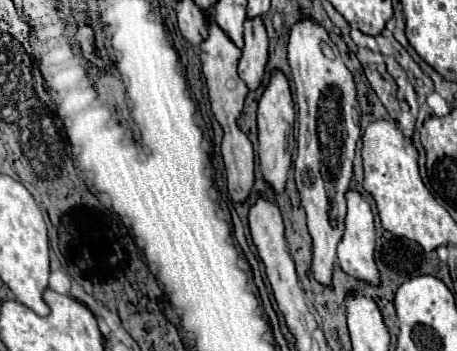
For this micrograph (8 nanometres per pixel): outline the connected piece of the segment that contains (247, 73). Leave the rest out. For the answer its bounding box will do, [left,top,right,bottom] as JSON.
[239,17,267,89]

